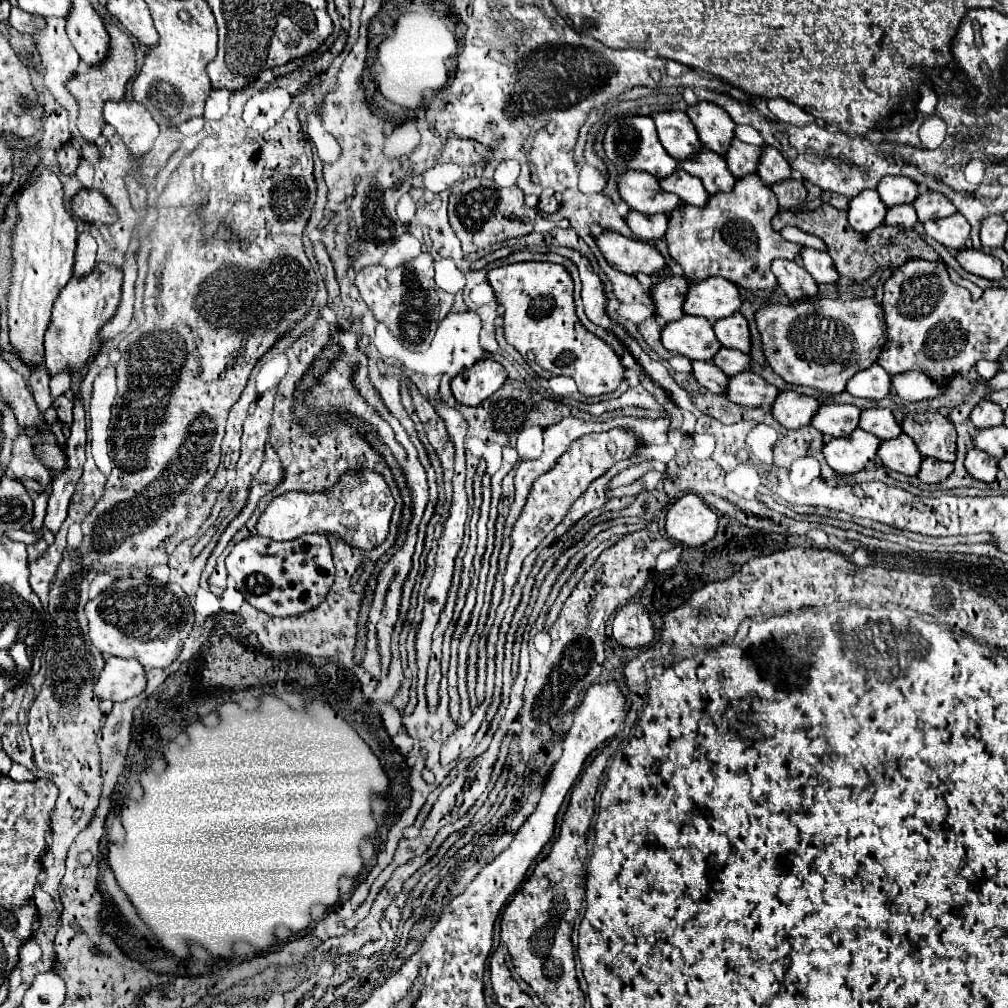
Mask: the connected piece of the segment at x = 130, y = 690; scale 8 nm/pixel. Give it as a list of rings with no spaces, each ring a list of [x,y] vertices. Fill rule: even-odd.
[[[109,657],[105,669],[99,675],[99,681],[93,687],[93,693],[99,699],[109,701],[127,701],[145,691],[147,675],[135,659]]]

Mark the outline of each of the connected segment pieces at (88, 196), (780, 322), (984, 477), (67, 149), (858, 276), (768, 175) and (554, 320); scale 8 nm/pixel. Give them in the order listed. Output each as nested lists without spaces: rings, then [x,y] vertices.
[[[95,189],[79,191],[79,195],[75,195],[73,199],[73,211],[77,213],[77,217],[85,219],[91,225],[113,225],[119,219],[115,207],[101,191]]]
[[[807,299],[795,305],[765,305],[755,313],[757,329],[763,339],[763,351],[767,355],[769,365],[775,373],[779,373],[787,383],[807,385],[819,389],[823,393],[843,393],[847,381],[867,367],[871,367],[885,341],[885,319],[883,309],[873,299],[855,299],[855,301],[833,301],[833,299]]]
[[[975,447],[965,457],[965,469],[969,471],[969,475],[973,479],[983,481],[983,483],[993,483],[997,479],[999,463],[997,463],[997,459],[993,455],[987,455],[985,451],[979,451]]]
[[[65,143],[65,145],[59,149],[59,157],[57,157],[61,173],[63,173],[63,175],[75,175],[79,157],[81,157],[81,153],[79,153],[71,143]]]
[[[823,203],[819,209],[815,211],[779,211],[775,215],[775,219],[771,221],[775,231],[781,231],[785,225],[793,225],[799,227],[805,233],[817,235],[821,237],[827,247],[829,247],[829,255],[837,267],[837,271],[849,279],[853,279],[855,283],[863,283],[867,281],[877,269],[897,269],[899,265],[907,263],[909,259],[929,259],[929,261],[939,261],[939,253],[935,253],[935,249],[931,249],[931,245],[927,245],[915,231],[903,231],[897,227],[877,227],[875,231],[863,235],[853,231],[853,227],[847,221],[847,213],[839,211],[835,207],[831,207],[829,203]]]
[[[767,145],[767,147],[763,147],[763,163],[759,163],[757,175],[761,177],[761,181],[767,187],[771,187],[779,181],[791,179],[791,167],[789,167],[787,159],[781,155],[781,151]]]
[[[525,261],[525,263],[513,263],[505,267],[491,269],[487,273],[487,281],[495,291],[495,297],[499,299],[503,307],[503,319],[505,319],[505,339],[509,345],[513,345],[529,363],[529,367],[539,377],[557,377],[565,375],[571,377],[579,391],[585,397],[613,393],[619,383],[623,381],[623,365],[619,355],[613,351],[611,345],[601,341],[595,333],[587,331],[583,323],[575,315],[575,303],[573,303],[573,277],[563,265],[557,263],[537,263],[537,261]]]

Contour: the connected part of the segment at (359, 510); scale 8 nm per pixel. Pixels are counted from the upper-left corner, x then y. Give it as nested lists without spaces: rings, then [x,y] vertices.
[[[345,471],[335,487],[313,493],[285,493],[275,497],[257,523],[257,535],[273,541],[291,541],[305,533],[335,535],[347,545],[363,551],[377,549],[389,535],[395,499],[377,471]]]

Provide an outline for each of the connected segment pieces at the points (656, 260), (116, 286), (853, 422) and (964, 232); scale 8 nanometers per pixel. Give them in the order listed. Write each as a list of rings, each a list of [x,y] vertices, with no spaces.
[[[603,231],[603,235],[595,241],[609,265],[625,275],[655,275],[667,267],[663,255],[649,243],[627,239],[613,231]]]
[[[97,263],[95,269],[85,277],[73,277],[59,293],[53,307],[53,327],[45,339],[45,367],[51,375],[61,369],[75,371],[85,365],[91,355],[99,353],[99,329],[119,305],[123,273],[109,263]]]
[[[831,403],[831,405],[821,405],[811,425],[827,437],[847,437],[859,427],[859,417],[861,409],[857,409],[855,405]]]
[[[955,213],[951,217],[945,219],[937,219],[931,223],[923,223],[925,231],[929,237],[933,237],[935,241],[939,241],[941,245],[945,245],[951,251],[961,251],[967,249],[969,243],[969,233],[971,227],[967,223],[967,219],[961,213]]]

